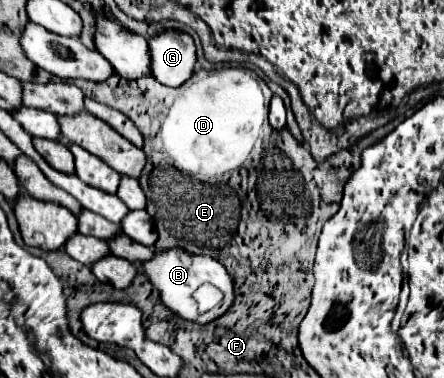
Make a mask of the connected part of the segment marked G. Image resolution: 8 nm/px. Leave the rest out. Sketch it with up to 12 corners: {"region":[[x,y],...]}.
{"region":[[168,30],[148,40],[152,76],[178,88],[192,78],[196,46]]}

